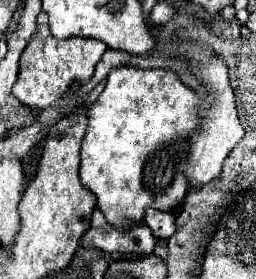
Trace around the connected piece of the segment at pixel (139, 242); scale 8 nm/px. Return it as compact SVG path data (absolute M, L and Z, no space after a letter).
M95 208L93 218L91 218L91 228L85 232L81 238L83 246L95 246L103 252L123 252L123 254L139 254L139 256L149 256L153 254L157 240L151 234L149 226L135 226L131 232L119 232L113 226L107 224L103 212Z

